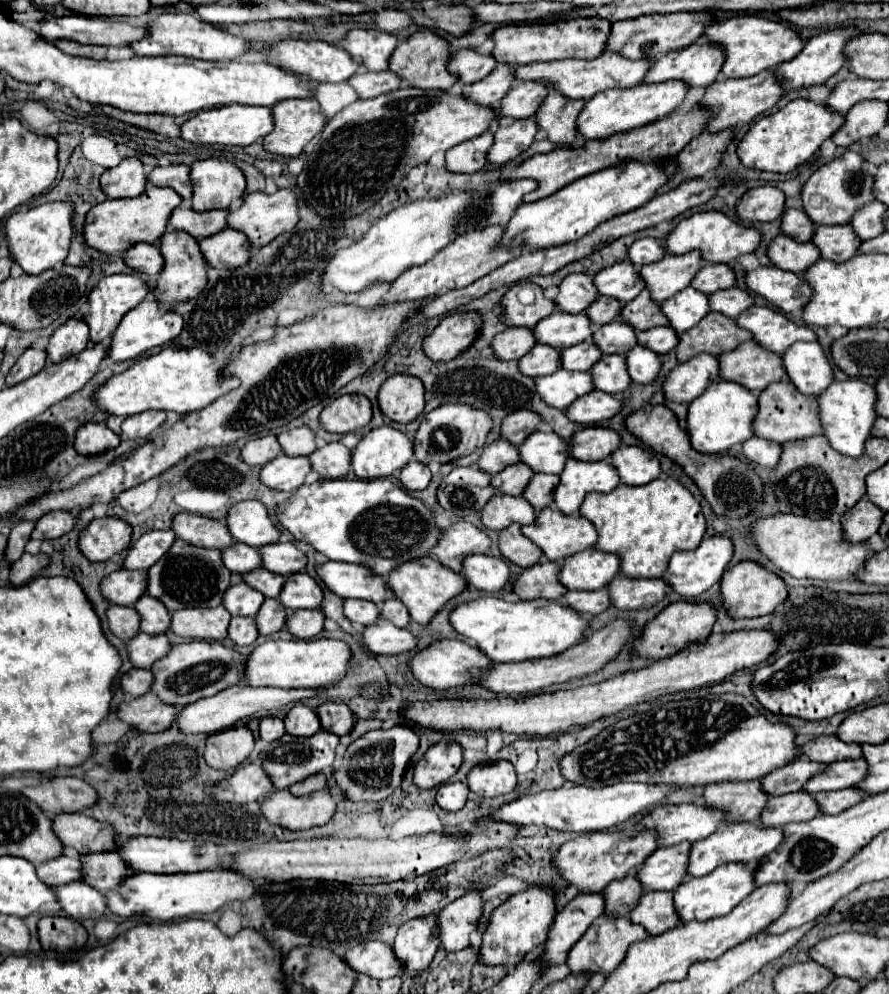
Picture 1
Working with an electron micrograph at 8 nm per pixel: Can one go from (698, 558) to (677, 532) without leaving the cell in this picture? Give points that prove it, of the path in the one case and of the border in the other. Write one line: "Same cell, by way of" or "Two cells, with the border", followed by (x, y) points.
Two cells, with the border (661, 578), (667, 570), (673, 553), (696, 549), (701, 544), (704, 536), (707, 535)

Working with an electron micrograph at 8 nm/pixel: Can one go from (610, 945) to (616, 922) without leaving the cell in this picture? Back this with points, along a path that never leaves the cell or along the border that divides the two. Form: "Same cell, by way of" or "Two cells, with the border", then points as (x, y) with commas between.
Same cell, by way of (607, 927)

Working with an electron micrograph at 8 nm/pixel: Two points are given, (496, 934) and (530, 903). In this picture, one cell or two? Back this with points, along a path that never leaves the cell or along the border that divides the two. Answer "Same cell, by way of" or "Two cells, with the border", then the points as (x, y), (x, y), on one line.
Same cell, by way of (528, 908)

